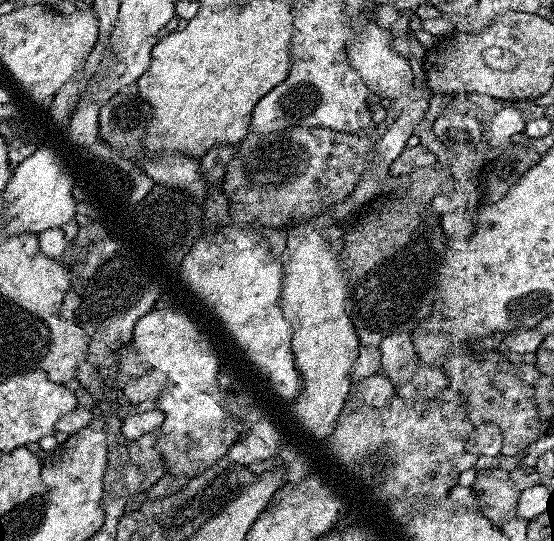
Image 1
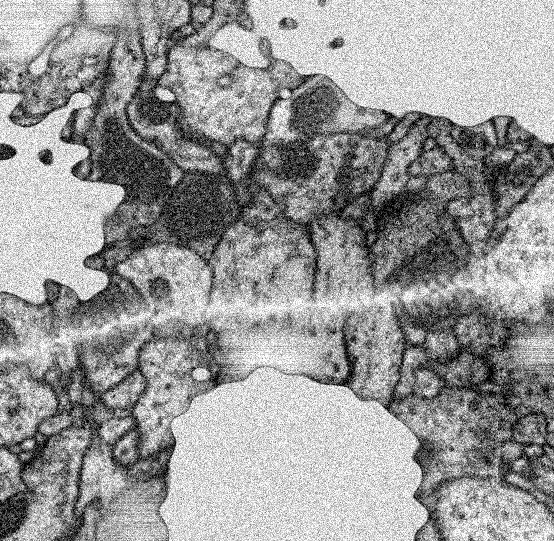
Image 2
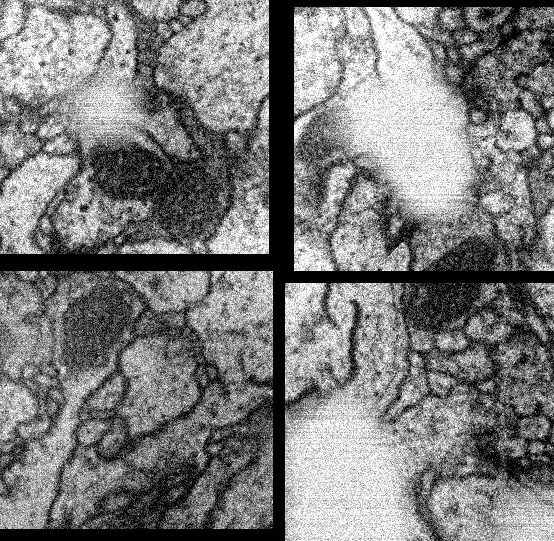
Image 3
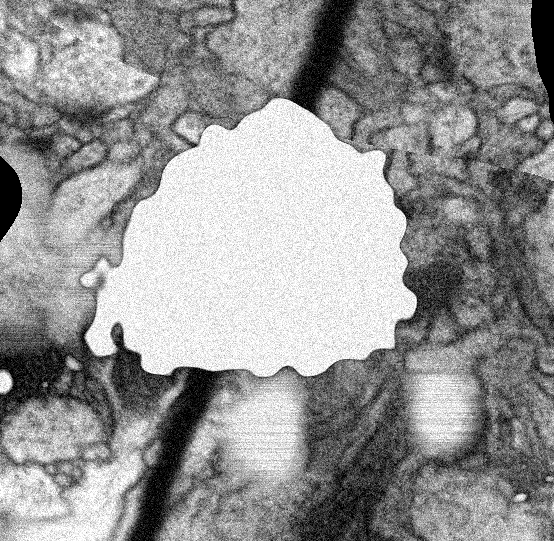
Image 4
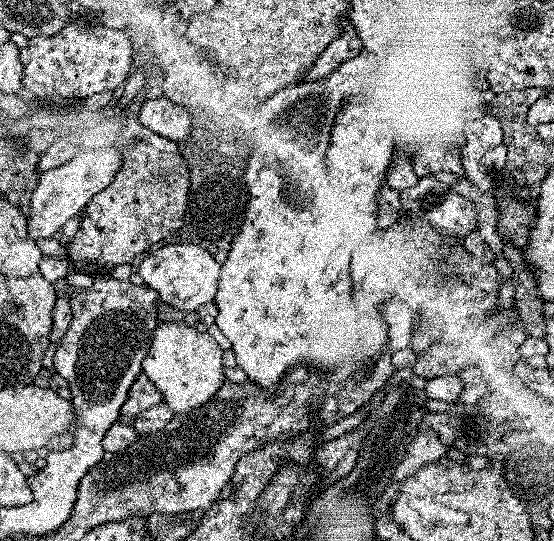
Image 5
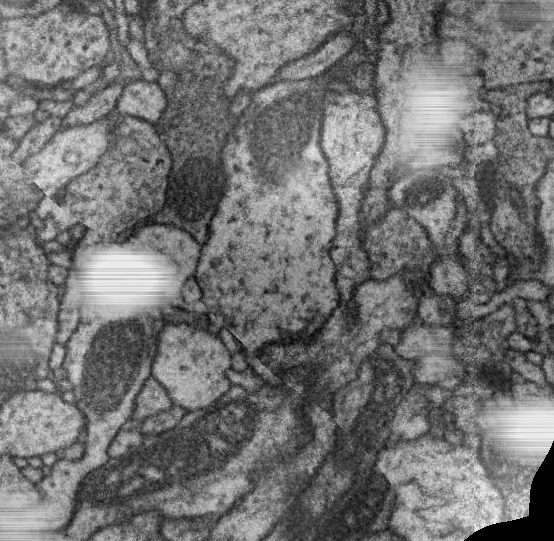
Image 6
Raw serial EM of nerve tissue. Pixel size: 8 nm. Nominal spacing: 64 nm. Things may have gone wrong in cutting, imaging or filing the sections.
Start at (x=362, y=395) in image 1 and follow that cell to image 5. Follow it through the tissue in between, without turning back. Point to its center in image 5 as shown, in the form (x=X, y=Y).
(x=445, y=388)

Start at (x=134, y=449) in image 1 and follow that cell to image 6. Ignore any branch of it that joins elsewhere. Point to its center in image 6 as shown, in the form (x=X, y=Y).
(x=163, y=422)

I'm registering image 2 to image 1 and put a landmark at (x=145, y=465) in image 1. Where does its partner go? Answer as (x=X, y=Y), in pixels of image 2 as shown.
(x=120, y=470)

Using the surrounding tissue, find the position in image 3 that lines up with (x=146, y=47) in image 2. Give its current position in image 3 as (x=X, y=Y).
(x=139, y=42)

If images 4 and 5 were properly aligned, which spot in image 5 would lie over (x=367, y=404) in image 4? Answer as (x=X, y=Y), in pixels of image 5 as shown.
(x=372, y=410)

